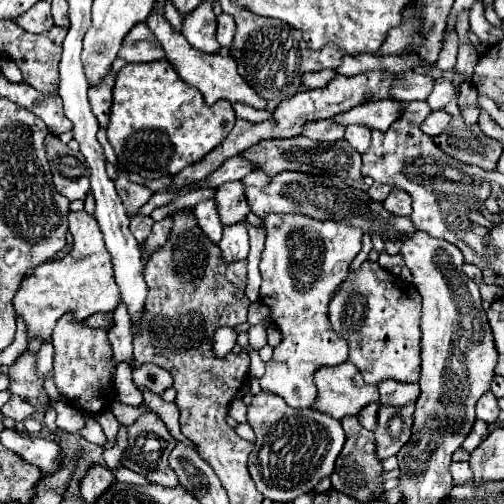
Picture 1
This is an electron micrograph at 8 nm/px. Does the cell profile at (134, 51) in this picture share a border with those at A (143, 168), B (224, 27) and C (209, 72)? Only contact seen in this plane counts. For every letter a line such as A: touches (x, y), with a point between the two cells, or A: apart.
A: touches (145, 62)
B: apart
C: touches (156, 38)

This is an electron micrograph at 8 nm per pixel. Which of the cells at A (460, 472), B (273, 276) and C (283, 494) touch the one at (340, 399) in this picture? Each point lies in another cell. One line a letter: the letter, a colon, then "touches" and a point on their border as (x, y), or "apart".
A: apart
B: touches (313, 380)
C: touches (325, 413)

